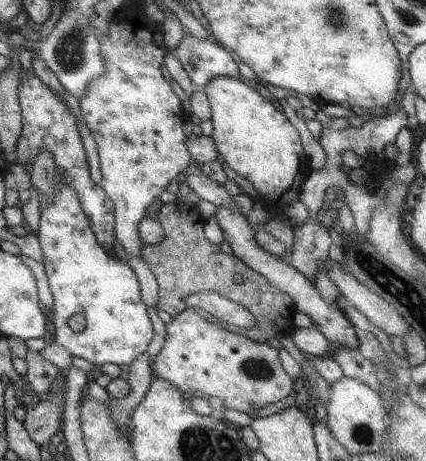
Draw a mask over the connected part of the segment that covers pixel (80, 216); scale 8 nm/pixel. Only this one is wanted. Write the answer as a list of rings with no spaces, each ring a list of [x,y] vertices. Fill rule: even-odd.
[[[56,174],[56,190],[53,192],[53,202],[42,207],[41,219],[38,227],[38,240],[44,252],[44,268],[48,276],[50,290],[53,294],[54,306],[52,313],[52,340],[63,346],[73,357],[84,358],[99,367],[103,364],[131,365],[142,352],[146,352],[154,330],[148,318],[145,302],[140,300],[138,276],[130,264],[122,262],[112,256],[98,241],[92,231],[91,221],[84,212],[79,200],[79,194],[72,185],[62,181],[62,175]],[[73,314],[80,314],[86,320],[86,328],[81,332],[74,332],[68,326],[68,318]]]

